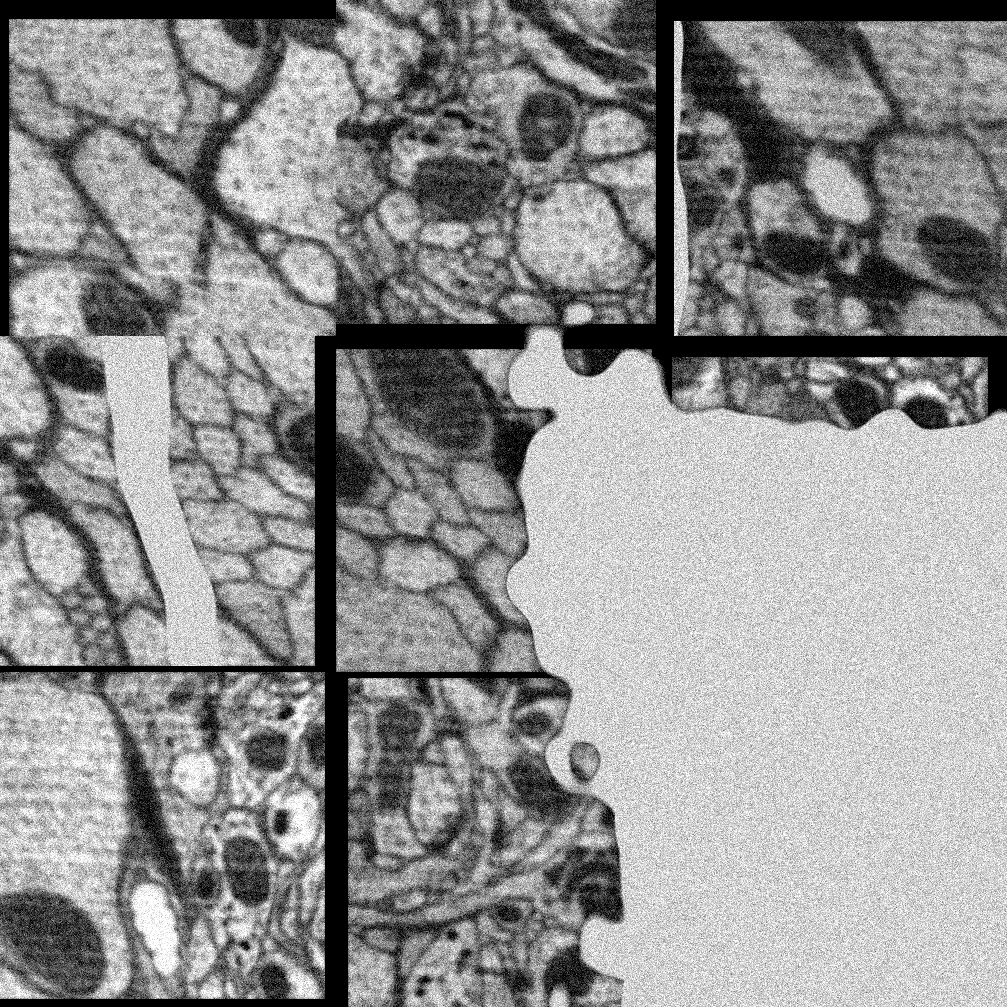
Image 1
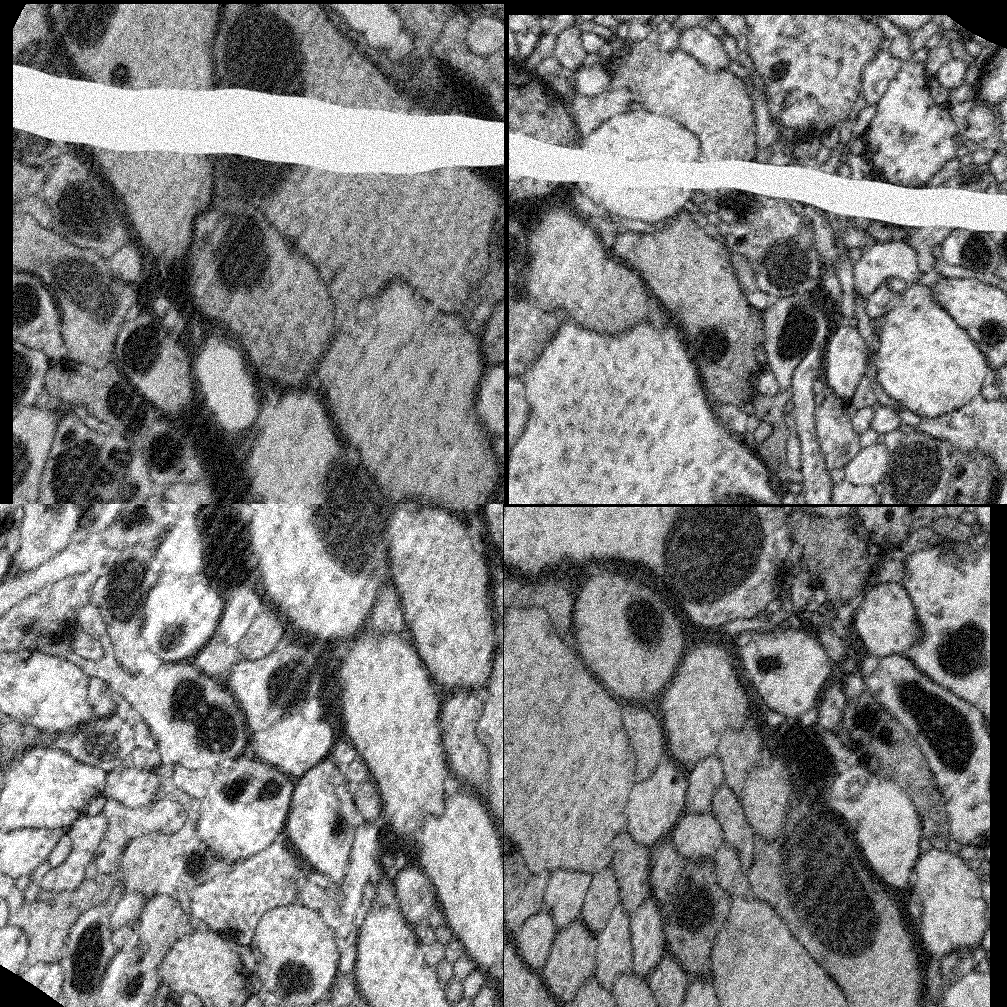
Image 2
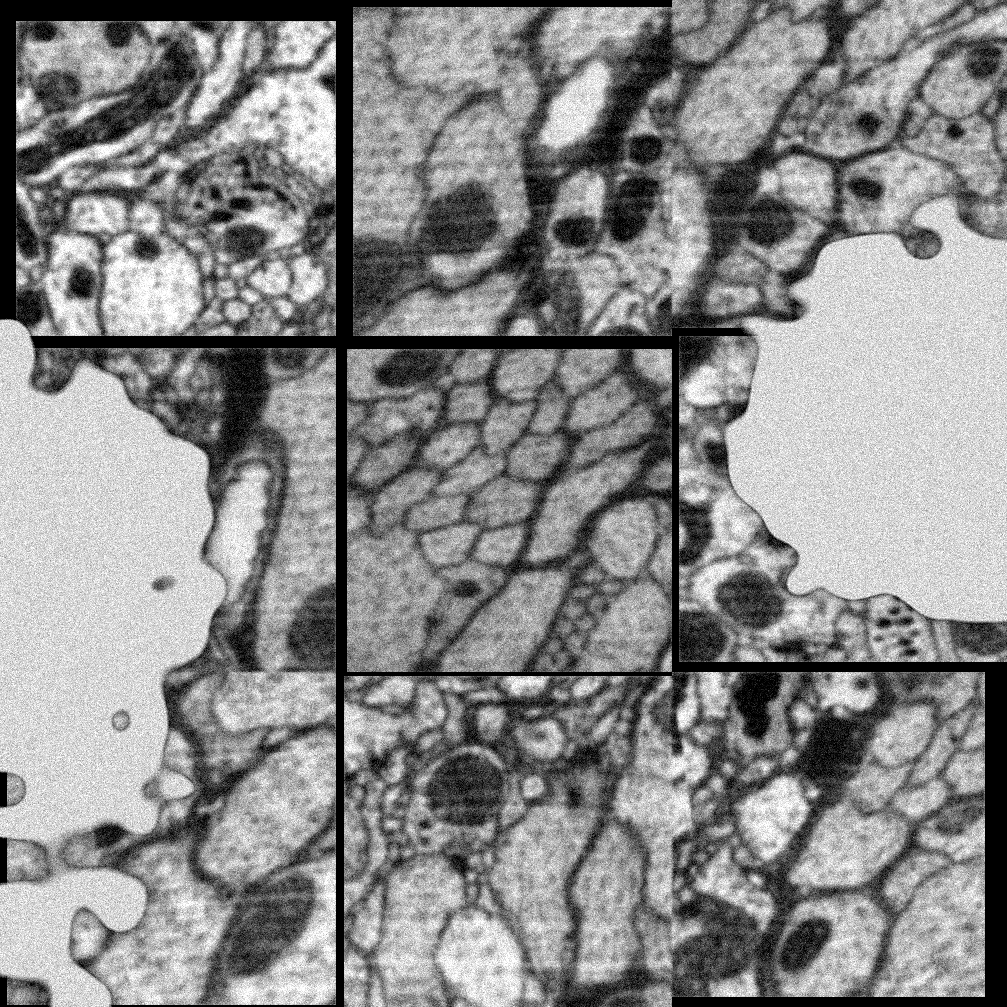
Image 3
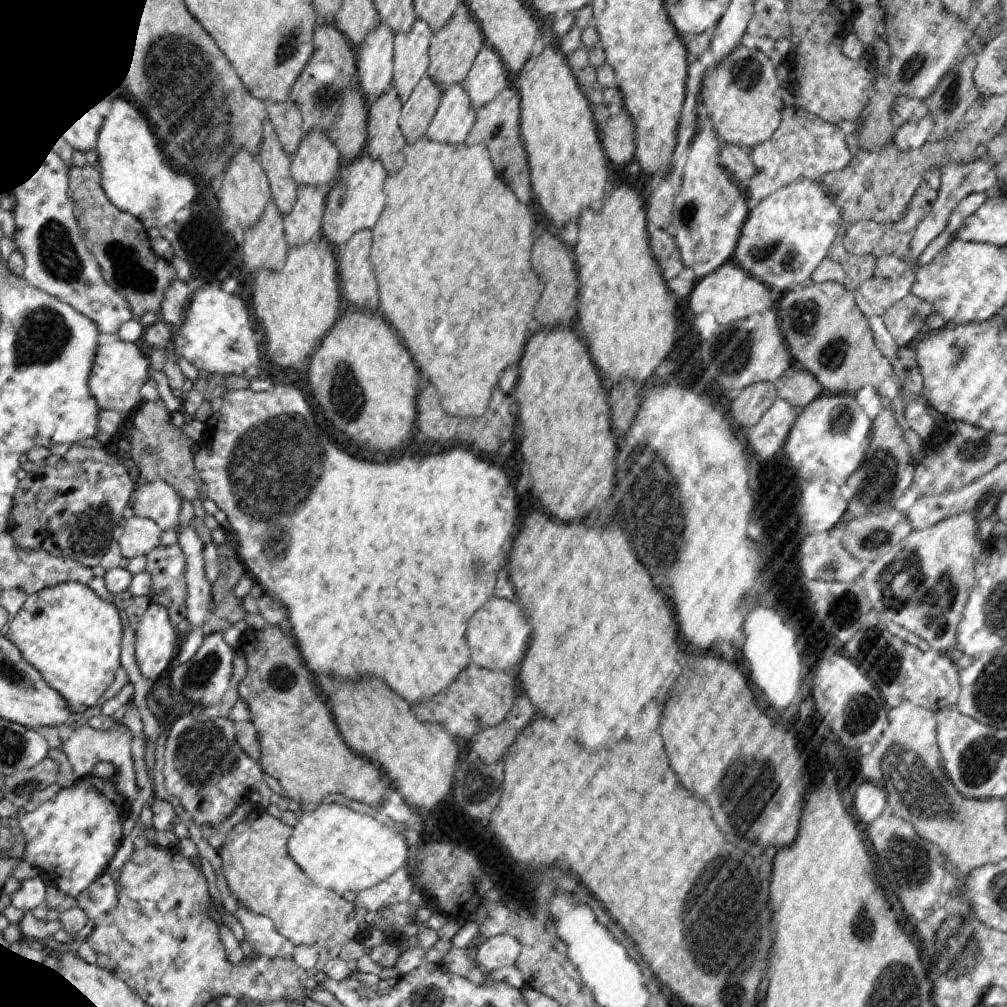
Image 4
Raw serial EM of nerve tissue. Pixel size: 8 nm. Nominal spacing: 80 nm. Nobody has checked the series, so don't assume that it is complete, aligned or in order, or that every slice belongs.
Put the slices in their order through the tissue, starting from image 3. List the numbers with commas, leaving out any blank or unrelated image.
3, 4, 2, 1

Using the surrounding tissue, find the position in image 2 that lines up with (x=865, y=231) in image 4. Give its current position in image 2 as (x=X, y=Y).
(x=162, y=825)

